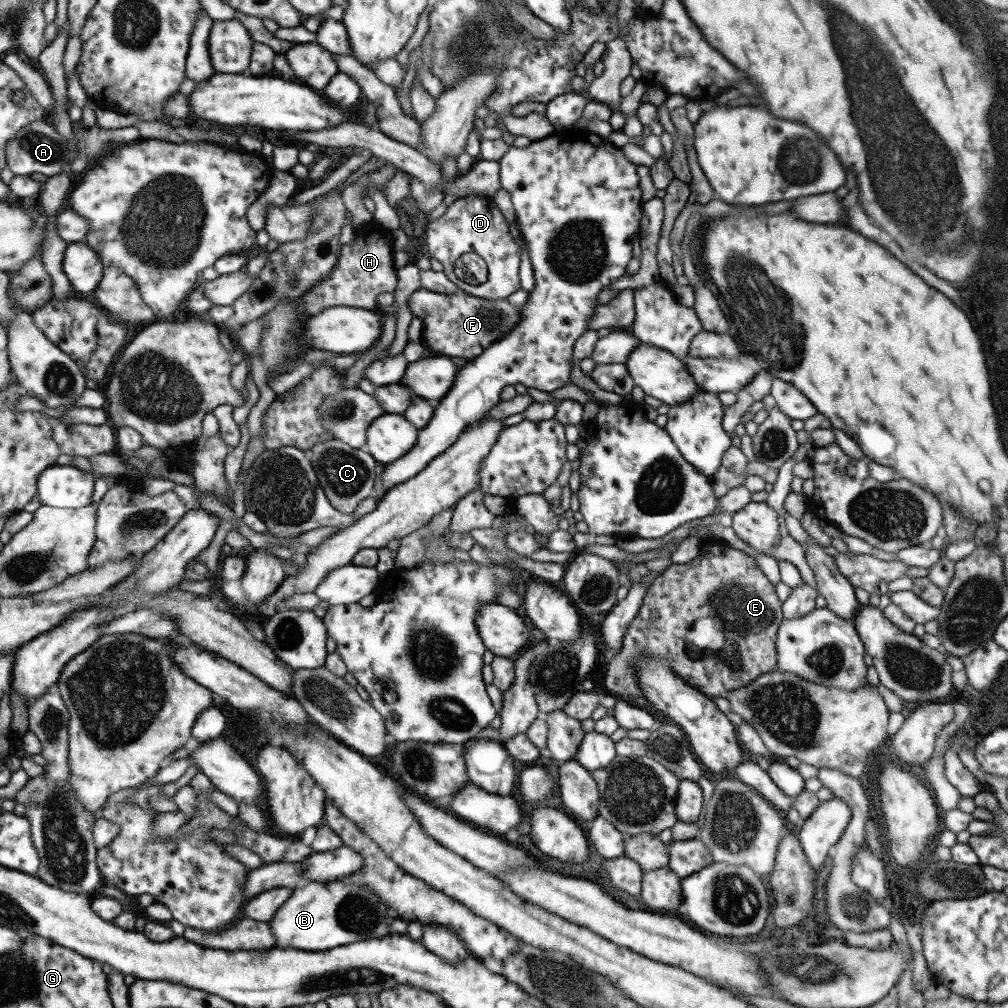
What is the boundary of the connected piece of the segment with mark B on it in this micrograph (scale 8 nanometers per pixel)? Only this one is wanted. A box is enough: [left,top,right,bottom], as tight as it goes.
[268,880,395,952]

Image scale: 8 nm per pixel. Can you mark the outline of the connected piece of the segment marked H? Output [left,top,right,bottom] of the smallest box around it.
[300,220,396,316]

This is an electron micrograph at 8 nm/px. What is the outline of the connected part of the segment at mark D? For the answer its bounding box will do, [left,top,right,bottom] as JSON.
[425,195,520,300]

